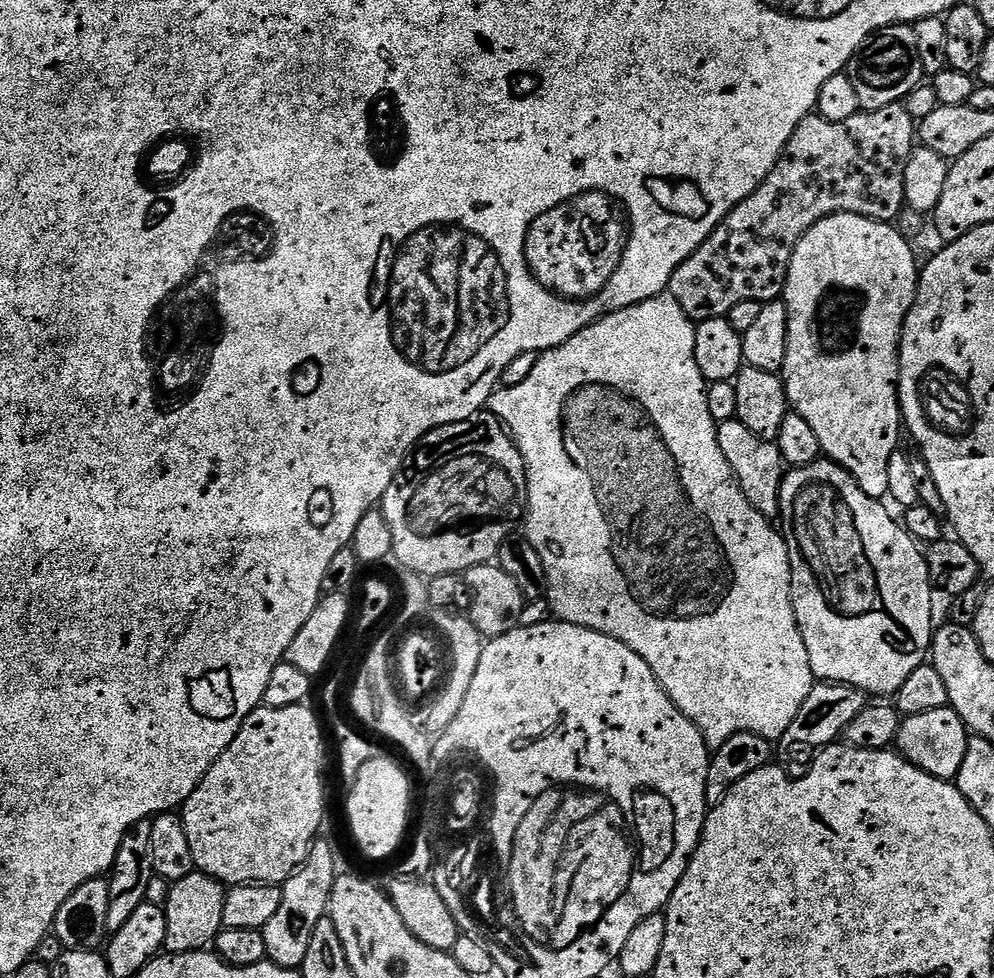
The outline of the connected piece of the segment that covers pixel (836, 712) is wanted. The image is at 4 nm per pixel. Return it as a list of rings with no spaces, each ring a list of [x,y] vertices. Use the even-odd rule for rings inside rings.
[[[813,683],[810,698],[806,698],[806,702],[802,702],[802,710],[798,710],[798,718],[794,718],[794,722],[790,722],[790,730],[786,730],[786,734],[775,741],[774,752],[779,763],[784,766],[811,764],[817,752],[829,744],[837,743],[847,733],[850,722],[862,714],[865,703],[865,693],[859,692],[854,686]]]

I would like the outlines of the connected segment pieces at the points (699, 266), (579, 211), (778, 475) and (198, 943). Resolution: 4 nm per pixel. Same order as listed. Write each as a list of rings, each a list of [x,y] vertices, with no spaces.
[[[903,103],[891,104],[873,112],[858,111],[846,122],[830,122],[818,114],[809,114],[794,130],[790,142],[784,147],[780,161],[770,174],[736,209],[719,224],[674,270],[666,292],[676,301],[684,315],[694,322],[727,317],[738,302],[779,300],[784,295],[790,258],[798,242],[819,220],[836,212],[853,212],[871,220],[892,222],[905,211],[904,171],[918,136],[917,121],[912,119]]]
[[[583,192],[536,217],[524,239],[524,261],[536,283],[565,300],[597,296],[624,256],[626,224],[619,215],[617,201],[611,196],[604,192]]]
[[[731,420],[716,425],[718,446],[722,446],[722,454],[726,454],[726,462],[730,462],[730,470],[736,475],[742,494],[762,515],[776,518],[780,515],[780,491],[784,481],[786,465],[775,442],[766,438],[758,438],[754,430],[742,426],[740,420]]]
[[[202,871],[191,872],[186,878],[175,881],[169,887],[168,901],[163,904],[166,914],[166,942],[164,952],[198,952],[207,949],[215,941],[216,935],[224,928],[222,910],[226,895],[225,885],[207,876]]]

